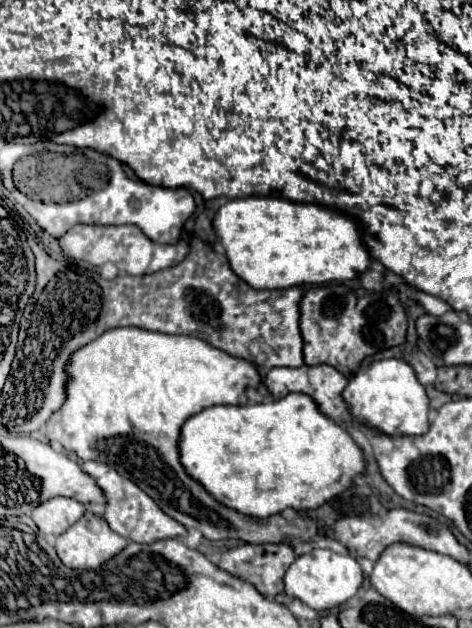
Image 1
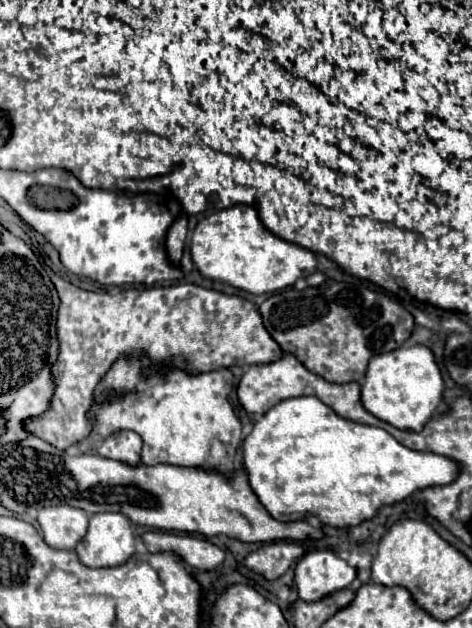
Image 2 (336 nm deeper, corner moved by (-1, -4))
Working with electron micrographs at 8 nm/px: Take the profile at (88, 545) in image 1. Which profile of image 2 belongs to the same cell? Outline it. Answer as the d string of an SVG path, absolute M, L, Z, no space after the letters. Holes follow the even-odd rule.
M94 513L76 555L86 567L116 567L134 555L134 531L122 513Z

